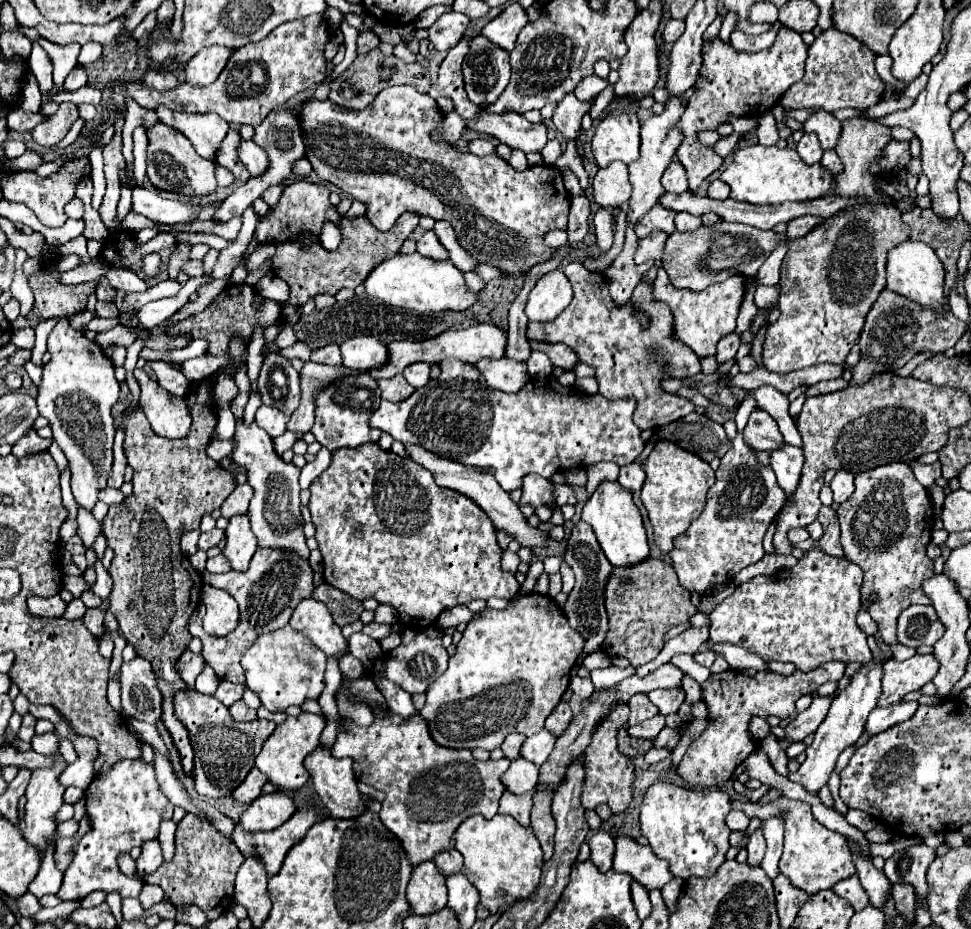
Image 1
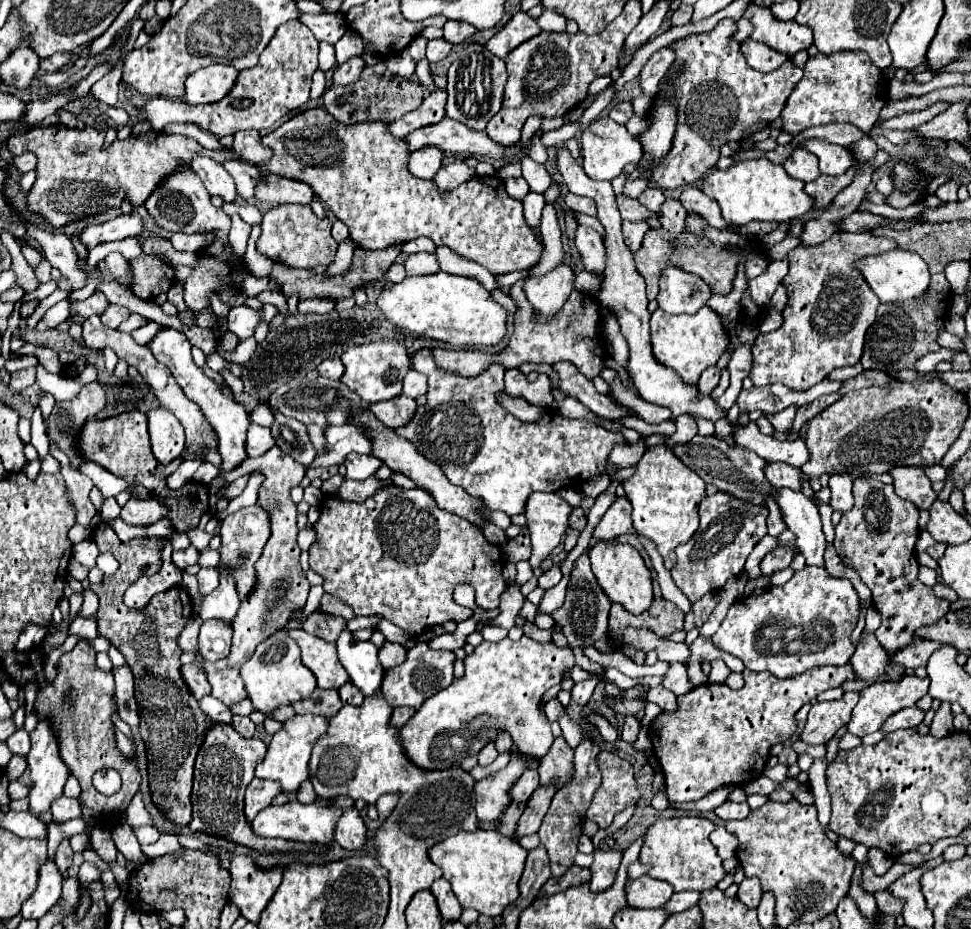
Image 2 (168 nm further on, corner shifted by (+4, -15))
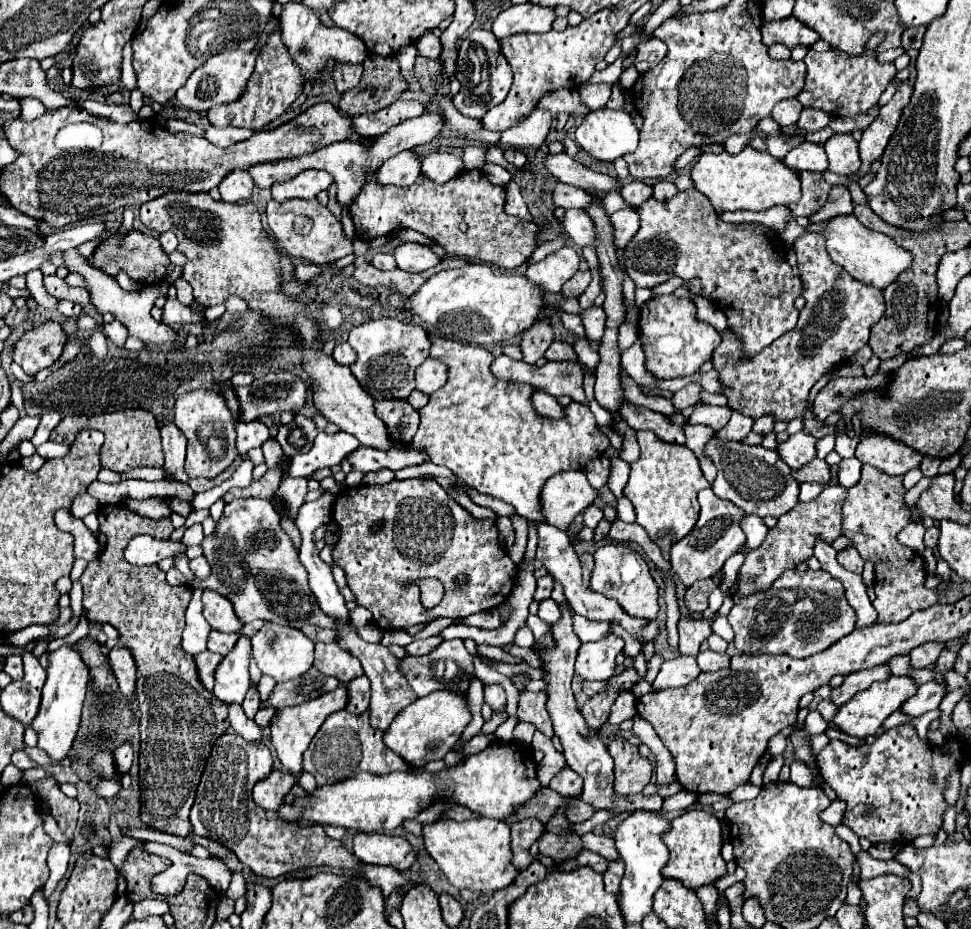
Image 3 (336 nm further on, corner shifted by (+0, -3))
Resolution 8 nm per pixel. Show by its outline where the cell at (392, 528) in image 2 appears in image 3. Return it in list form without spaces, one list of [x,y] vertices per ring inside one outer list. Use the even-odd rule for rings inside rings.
[[[404,479],[376,487],[346,489],[336,497],[334,521],[340,527],[340,539],[332,551],[334,563],[344,569],[346,583],[356,597],[356,605],[366,607],[372,613],[372,621],[382,631],[406,629],[418,623],[430,623],[438,617],[464,619],[472,613],[500,607],[514,589],[518,567],[510,561],[506,551],[498,545],[496,521],[476,519],[464,507],[460,507],[444,487],[434,479]],[[384,521],[378,533],[370,533],[370,527]],[[464,575],[466,583],[458,585],[456,577]],[[434,577],[444,585],[444,597],[434,609],[424,609],[420,603],[420,589],[416,585],[402,587],[404,581]]]

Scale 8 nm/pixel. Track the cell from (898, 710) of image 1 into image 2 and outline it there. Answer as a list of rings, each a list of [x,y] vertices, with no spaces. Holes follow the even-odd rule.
[[[908,707],[908,709],[902,709],[898,711],[896,715],[890,715],[884,725],[882,725],[882,733],[888,735],[896,729],[908,729],[908,727],[916,727],[920,721],[924,719],[924,711],[920,711],[918,707]]]

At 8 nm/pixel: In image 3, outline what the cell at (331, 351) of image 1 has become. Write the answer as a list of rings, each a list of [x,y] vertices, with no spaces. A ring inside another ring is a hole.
[[[342,341],[342,343],[338,343],[338,345],[334,347],[332,357],[334,357],[340,365],[352,365],[352,363],[356,361],[356,351],[354,351],[346,341]]]

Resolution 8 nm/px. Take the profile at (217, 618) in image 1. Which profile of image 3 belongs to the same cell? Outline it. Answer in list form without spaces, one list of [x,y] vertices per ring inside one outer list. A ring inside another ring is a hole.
[[[212,631],[210,633],[210,639],[208,639],[208,649],[214,651],[214,653],[220,653],[220,655],[228,655],[234,649],[236,641],[238,641],[238,635],[236,633],[224,635],[220,631]]]

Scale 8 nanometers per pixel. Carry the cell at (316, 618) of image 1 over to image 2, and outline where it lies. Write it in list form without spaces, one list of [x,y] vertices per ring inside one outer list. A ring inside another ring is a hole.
[[[304,629],[288,633],[302,649],[302,663],[316,675],[320,689],[338,689],[348,681],[348,673],[338,661],[336,647]]]

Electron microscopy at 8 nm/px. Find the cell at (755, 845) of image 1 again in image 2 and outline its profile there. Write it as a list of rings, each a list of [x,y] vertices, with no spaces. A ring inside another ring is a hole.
[[[744,877],[744,881],[740,883],[740,889],[738,889],[738,899],[748,907],[758,907],[760,895],[762,895],[760,881],[756,877]]]

